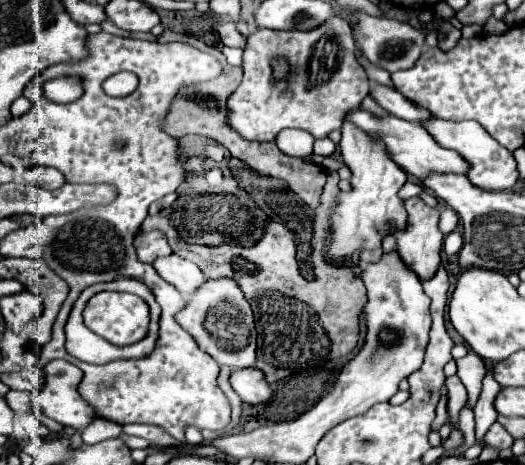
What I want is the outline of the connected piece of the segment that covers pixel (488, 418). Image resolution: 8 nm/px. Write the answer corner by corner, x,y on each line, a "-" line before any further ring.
490,372
484,376
484,386
482,386
482,394
480,400
474,408
474,416
476,416
476,440
480,440
490,426
496,422
498,412
494,410
494,396
496,392
500,392
500,384
490,376

